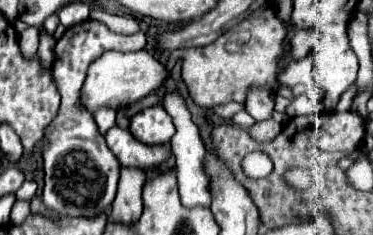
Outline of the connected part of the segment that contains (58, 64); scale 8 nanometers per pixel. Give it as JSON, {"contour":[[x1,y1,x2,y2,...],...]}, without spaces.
{"contour":[[83,21,65,31,65,35,55,45,55,61,53,61,53,77,57,81,61,93,61,107,53,125,49,125,45,133,45,149,43,149,43,169,45,169,45,189,43,201,45,205,67,217,97,217,111,209,111,203,117,193,119,181,119,163,111,149,105,145,105,139,97,131,95,119,89,111,85,111,79,103,79,93,87,75,87,67,93,59,103,55,105,51,139,51,145,49,145,35,119,35,109,31,99,21]]}

